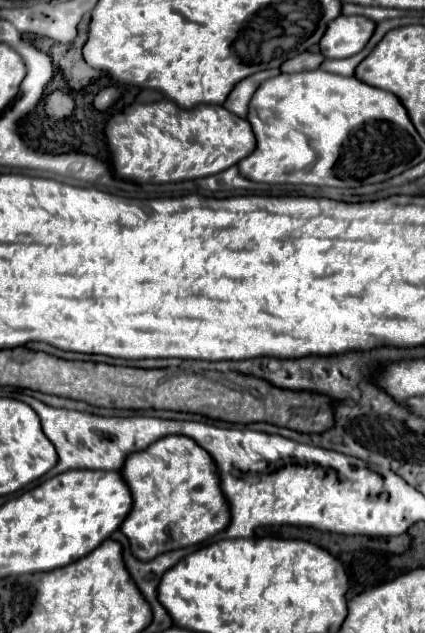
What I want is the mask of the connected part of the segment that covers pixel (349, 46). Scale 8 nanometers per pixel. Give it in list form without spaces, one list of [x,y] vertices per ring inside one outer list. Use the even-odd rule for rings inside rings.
[[[339,16],[331,20],[319,42],[325,58],[349,58],[365,48],[373,36],[375,22],[365,16]]]

